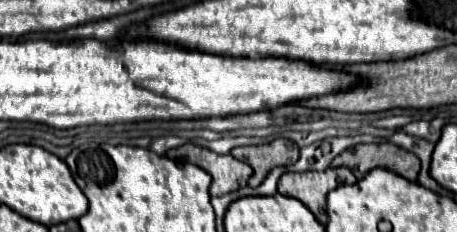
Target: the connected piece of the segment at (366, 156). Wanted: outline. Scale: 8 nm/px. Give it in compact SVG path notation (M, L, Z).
M393 143L357 145L351 149L349 161L351 161L351 169L359 179L375 167L391 169L411 181L417 181L417 173L419 173L419 159L413 153Z

